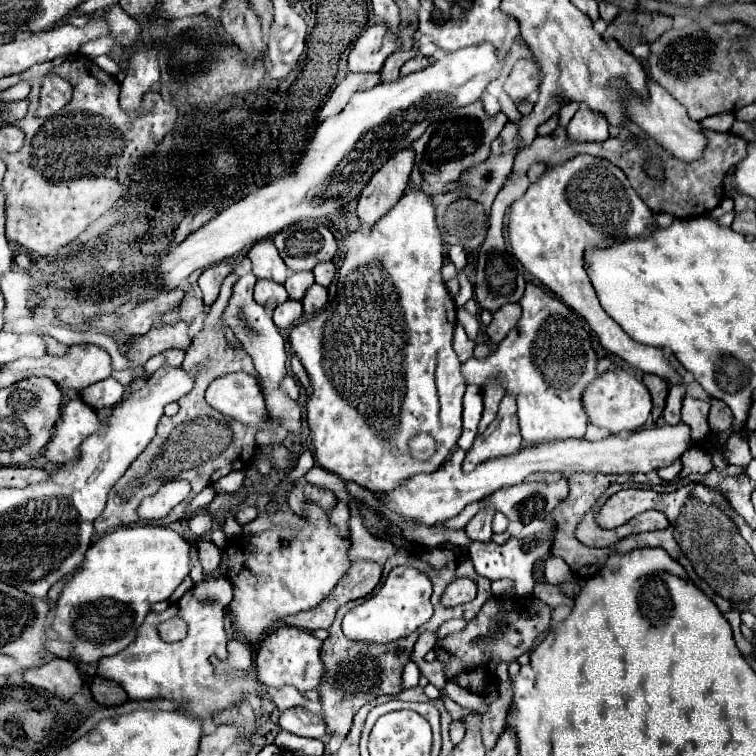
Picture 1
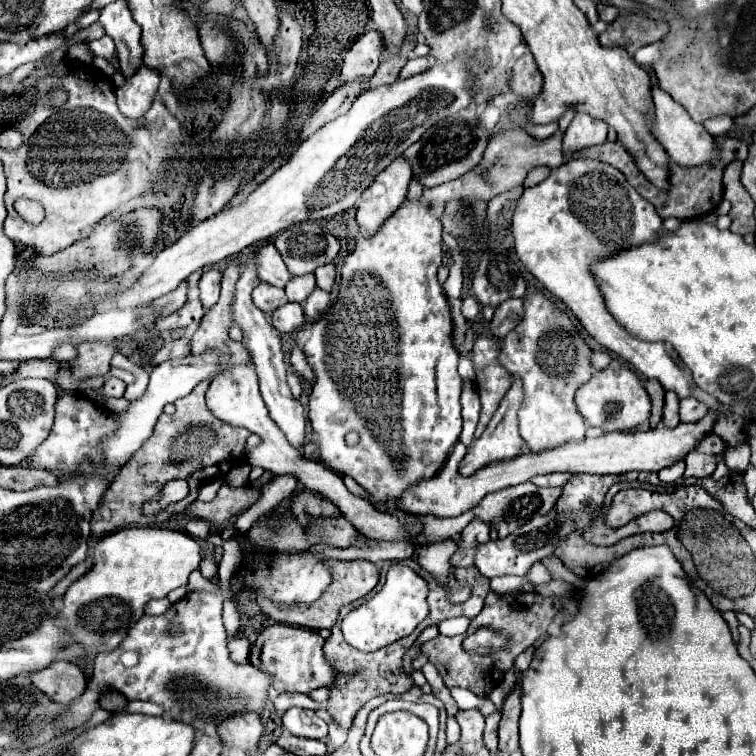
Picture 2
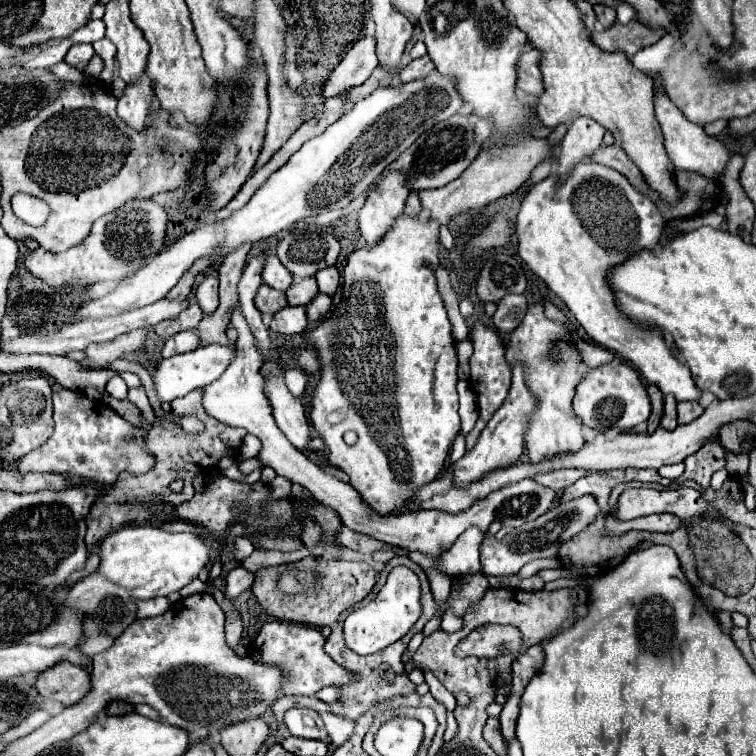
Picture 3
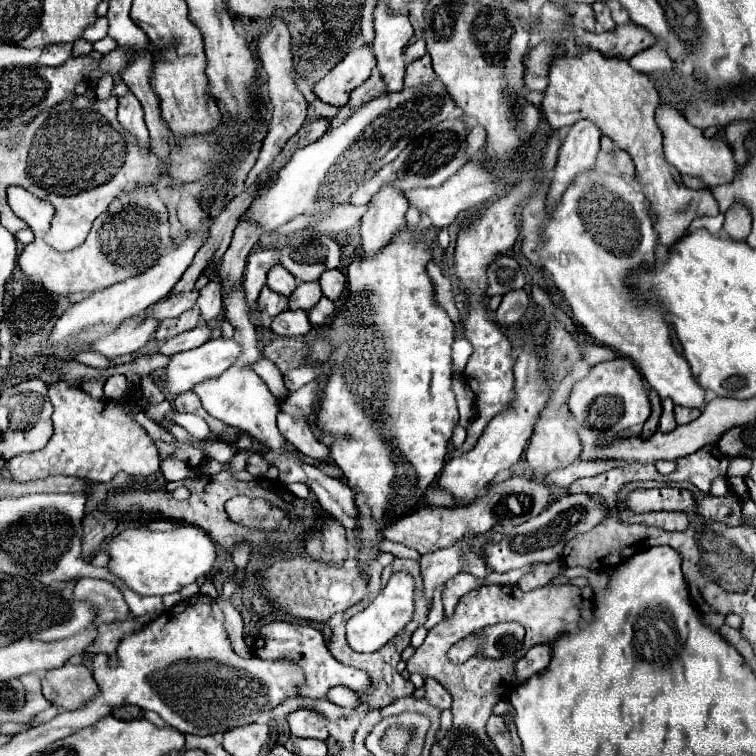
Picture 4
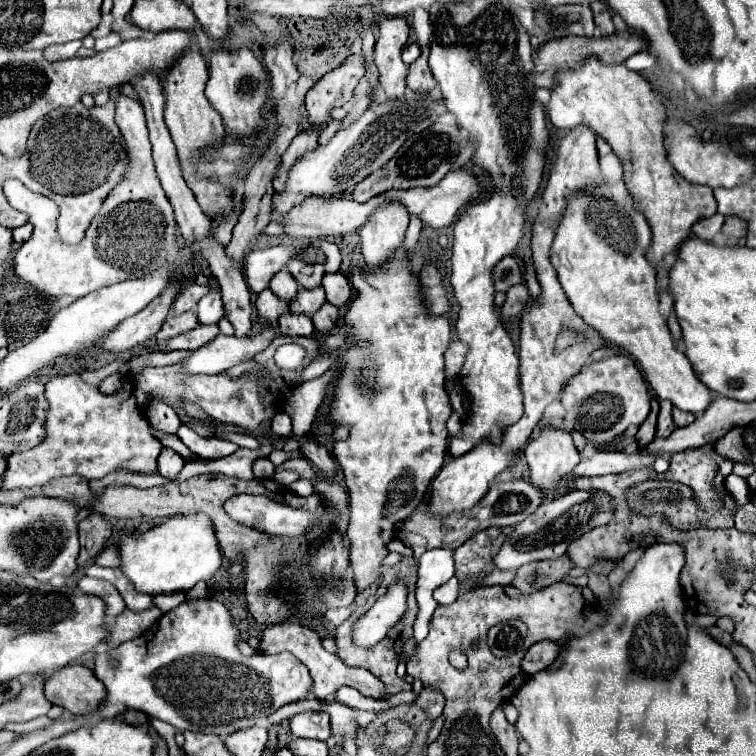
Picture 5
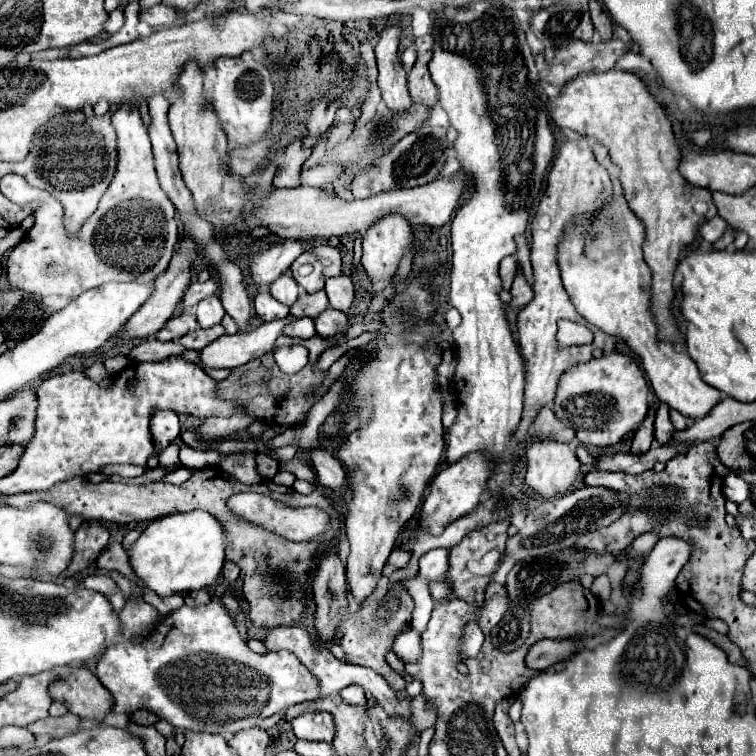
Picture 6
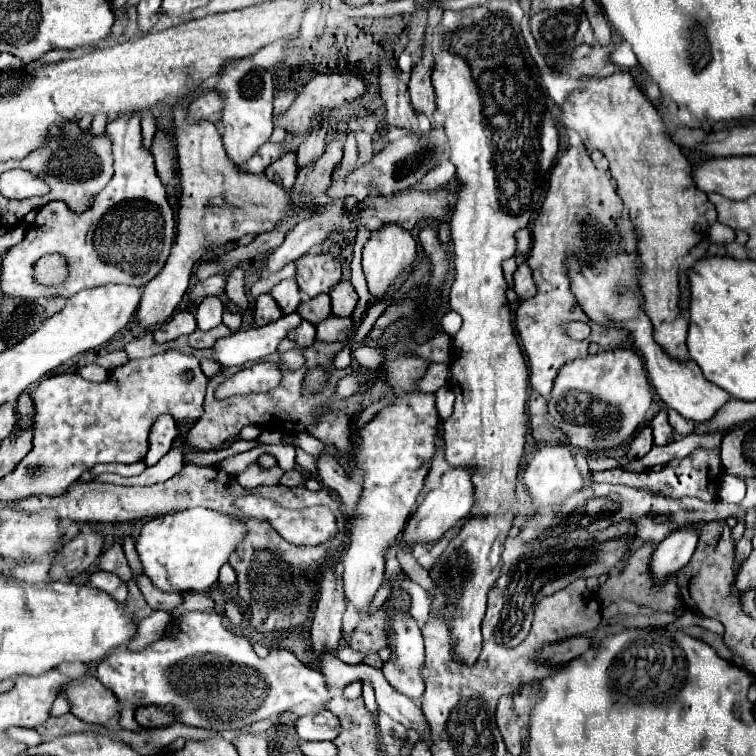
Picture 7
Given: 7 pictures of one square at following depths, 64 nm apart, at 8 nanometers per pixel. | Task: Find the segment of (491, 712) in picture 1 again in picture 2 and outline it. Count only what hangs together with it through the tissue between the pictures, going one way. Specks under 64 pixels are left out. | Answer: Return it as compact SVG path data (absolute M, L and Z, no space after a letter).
M498 709L486 716L486 728L484 728L484 744L490 752L496 752L498 746L498 724L502 720L502 710Z

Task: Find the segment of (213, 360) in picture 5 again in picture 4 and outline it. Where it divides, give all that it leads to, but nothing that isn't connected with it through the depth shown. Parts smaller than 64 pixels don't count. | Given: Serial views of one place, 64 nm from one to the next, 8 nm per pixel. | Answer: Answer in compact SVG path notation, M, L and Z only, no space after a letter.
M228 338L208 340L208 344L202 344L200 348L174 354L174 356L170 358L168 366L164 368L166 374L164 374L162 380L160 380L160 388L164 390L164 394L170 394L170 396L184 394L184 392L192 390L196 384L220 376L224 370L228 370L228 368L236 362L238 356L240 356L240 346L238 346L234 340L228 340Z

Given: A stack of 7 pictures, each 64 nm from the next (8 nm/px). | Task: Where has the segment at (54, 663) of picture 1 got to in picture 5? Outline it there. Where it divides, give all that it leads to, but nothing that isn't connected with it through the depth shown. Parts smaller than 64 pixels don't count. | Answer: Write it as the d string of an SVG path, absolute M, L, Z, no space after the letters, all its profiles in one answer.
M64 666L44 680L44 694L70 714L86 714L104 700L104 684L86 666Z

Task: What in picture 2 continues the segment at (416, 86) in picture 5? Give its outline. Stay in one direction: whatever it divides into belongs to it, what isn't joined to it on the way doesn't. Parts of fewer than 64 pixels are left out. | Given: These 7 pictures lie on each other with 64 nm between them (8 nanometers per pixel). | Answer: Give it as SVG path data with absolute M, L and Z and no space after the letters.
M424 56L424 58L410 58L406 62L406 66L400 72L400 78L410 78L414 74L420 74L424 70L428 70L432 66L432 56Z

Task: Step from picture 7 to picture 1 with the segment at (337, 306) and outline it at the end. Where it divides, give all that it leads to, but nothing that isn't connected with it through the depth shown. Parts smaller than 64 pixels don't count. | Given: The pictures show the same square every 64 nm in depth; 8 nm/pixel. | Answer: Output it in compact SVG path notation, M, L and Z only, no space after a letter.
M320 262L320 264L316 264L316 268L314 268L316 284L330 286L330 282L332 282L332 278L334 278L334 272L336 272L336 268L334 268L332 262Z

